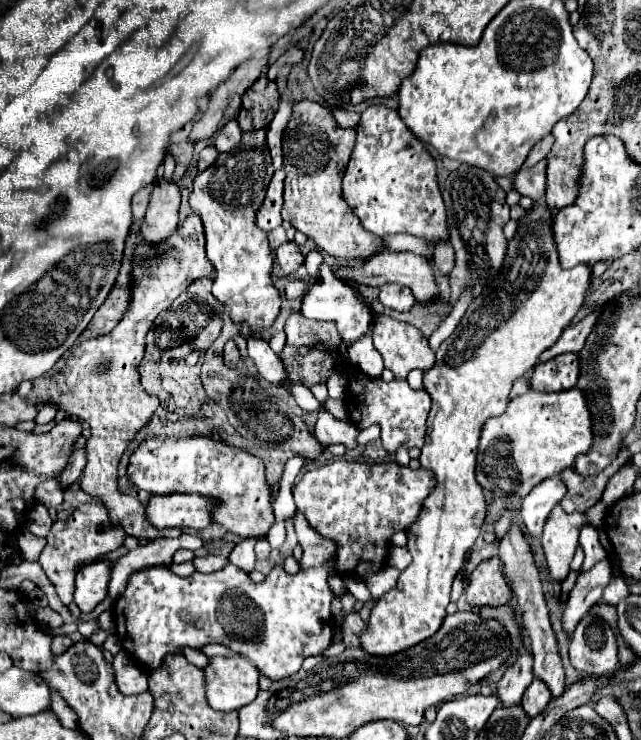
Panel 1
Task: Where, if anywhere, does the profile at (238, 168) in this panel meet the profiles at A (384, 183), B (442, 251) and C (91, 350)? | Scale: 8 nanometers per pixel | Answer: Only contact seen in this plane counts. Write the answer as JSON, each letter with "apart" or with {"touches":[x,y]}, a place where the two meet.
{"A":"apart","B":"apart","C":{"touches":[204,241]}}

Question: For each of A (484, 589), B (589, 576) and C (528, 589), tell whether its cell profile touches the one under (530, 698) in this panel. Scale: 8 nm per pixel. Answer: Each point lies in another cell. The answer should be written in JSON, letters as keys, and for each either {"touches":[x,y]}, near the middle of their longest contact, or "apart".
{"A":"apart","B":"apart","C":{"touches":[545,685]}}

